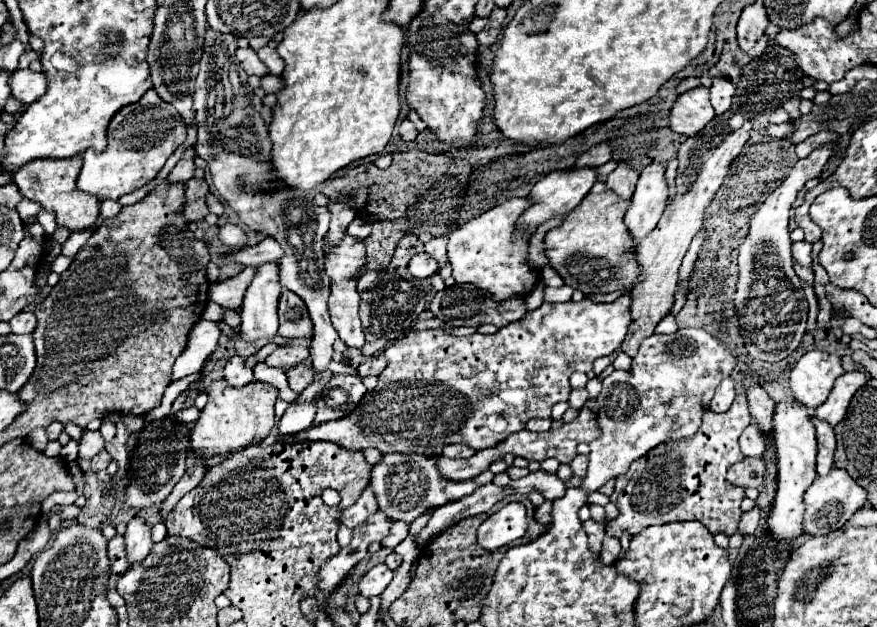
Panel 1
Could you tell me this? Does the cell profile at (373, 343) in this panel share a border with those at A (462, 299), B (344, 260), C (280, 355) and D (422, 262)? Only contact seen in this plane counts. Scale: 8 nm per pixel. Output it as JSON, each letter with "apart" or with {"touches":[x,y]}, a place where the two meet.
{"A":{"touches":[431,299]},"B":{"touches":[358,310]},"C":"apart","D":{"touches":[408,261]}}

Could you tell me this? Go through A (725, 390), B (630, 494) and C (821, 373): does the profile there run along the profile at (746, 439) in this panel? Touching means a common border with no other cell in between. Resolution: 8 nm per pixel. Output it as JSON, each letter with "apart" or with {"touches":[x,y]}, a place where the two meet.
{"A":"apart","B":{"touches":[738,439]},"C":"apart"}

